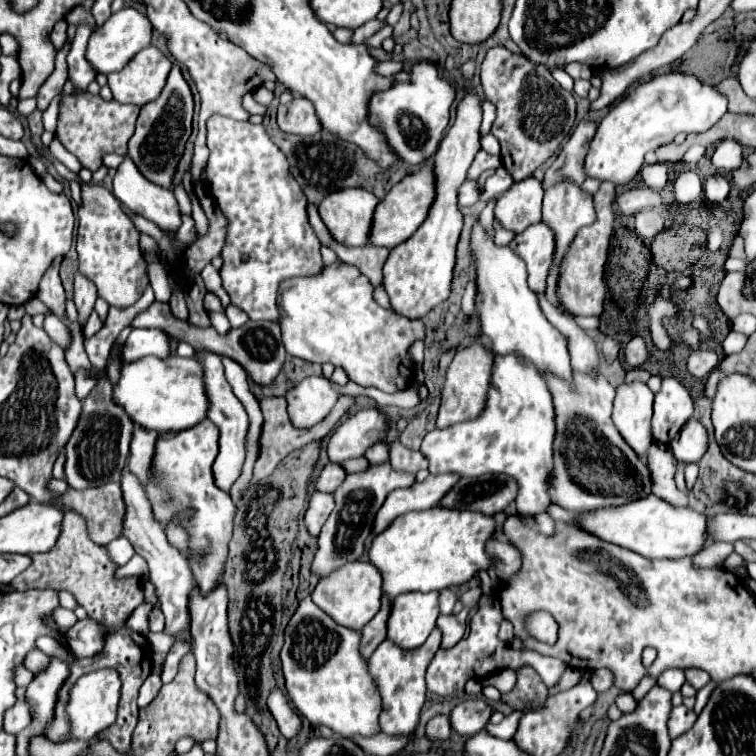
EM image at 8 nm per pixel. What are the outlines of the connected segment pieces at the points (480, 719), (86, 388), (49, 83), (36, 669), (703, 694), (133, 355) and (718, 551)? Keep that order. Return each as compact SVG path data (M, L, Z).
M466 700L454 706L450 712L450 726L460 736L474 736L476 732L484 730L492 708L484 700Z
M78 370L75 377L75 393L78 399L86 397L96 385L96 377L88 376L85 370Z
M70 42L58 50L56 68L54 68L54 72L46 78L46 82L40 86L40 90L38 90L38 94L36 94L36 102L38 102L38 110L40 110L40 112L44 112L44 110L50 106L52 98L56 98L56 96L62 92L62 86L64 86L64 82L66 82L66 78L68 78L68 64L66 64L68 52L70 52Z
M32 650L32 652L26 656L26 668L28 668L30 672L34 672L34 674L40 674L40 672L46 668L48 662L50 662L50 658L48 658L46 654L42 654L40 650Z
M710 682L710 684L708 684L708 686L704 686L702 690L698 690L698 694L696 694L696 706L694 706L694 712L696 712L696 714L700 714L700 710L706 706L708 696L712 694L714 686L716 686L716 682Z
M138 328L130 332L128 340L122 346L122 360L134 362L144 356L158 356L158 358L170 356L166 332L154 328Z
M724 542L706 544L706 550L702 550L694 556L694 564L700 568L718 568L718 566L722 566L724 558L730 556L732 552L734 552L732 544L724 544Z

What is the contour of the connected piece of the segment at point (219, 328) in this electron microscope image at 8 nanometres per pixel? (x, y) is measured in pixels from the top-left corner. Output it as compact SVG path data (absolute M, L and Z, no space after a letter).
M211 313L209 316L211 320L211 325L219 334L224 335L231 329L231 325L225 315Z

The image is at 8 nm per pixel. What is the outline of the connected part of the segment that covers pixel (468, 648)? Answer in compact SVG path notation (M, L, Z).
M483 595L480 598L480 604L476 610L476 614L470 620L470 634L464 636L454 648L450 650L438 650L438 654L432 658L428 672L426 672L426 684L428 690L438 694L438 696L448 696L454 692L464 690L464 684L468 682L468 678L488 678L490 674L502 670L502 668L512 668L512 670L520 670L524 666L532 666L544 680L544 684L550 688L554 686L562 672L566 670L566 664L558 658L552 656L542 656L538 652L526 652L526 650L514 650L512 646L504 646L498 640L498 632L500 623L504 617L500 608L500 603L494 595Z

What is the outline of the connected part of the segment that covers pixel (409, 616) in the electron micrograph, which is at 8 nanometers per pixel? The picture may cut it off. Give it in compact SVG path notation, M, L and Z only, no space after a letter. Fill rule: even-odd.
M406 592L392 600L386 622L388 640L402 650L422 646L438 618L438 592Z

